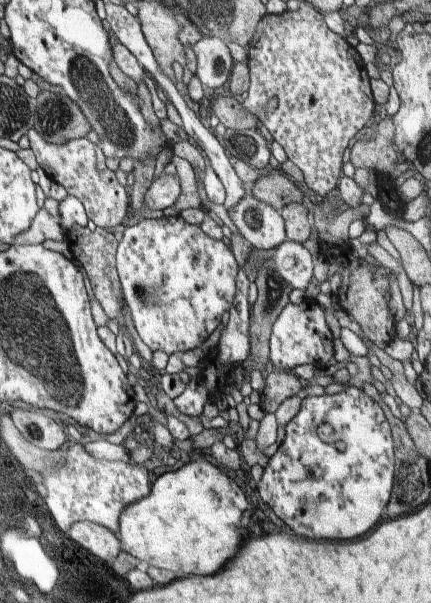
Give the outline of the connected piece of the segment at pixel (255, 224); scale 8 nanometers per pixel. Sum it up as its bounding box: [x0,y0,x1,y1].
[227,195,288,250]

